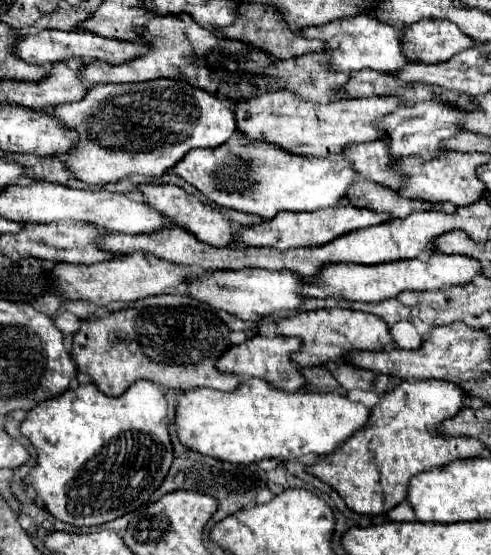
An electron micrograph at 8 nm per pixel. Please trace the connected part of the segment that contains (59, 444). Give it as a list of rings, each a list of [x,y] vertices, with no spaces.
[[[137,380],[117,398],[103,394],[95,384],[87,384],[67,390],[55,400],[45,400],[45,404],[33,408],[21,422],[21,432],[37,448],[37,466],[25,478],[25,484],[33,484],[47,510],[67,524],[97,526],[121,518],[145,506],[169,474],[175,452],[169,438],[167,416],[167,392],[151,380]]]

